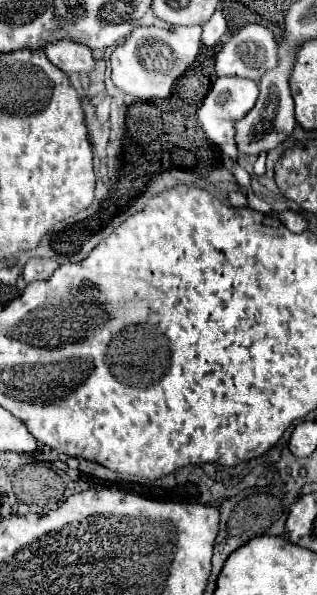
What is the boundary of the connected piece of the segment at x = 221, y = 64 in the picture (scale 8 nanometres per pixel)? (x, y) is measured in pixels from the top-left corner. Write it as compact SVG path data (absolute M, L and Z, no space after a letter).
M243 26L237 34L233 34L215 56L215 72L217 76L243 76L259 80L267 70L277 66L277 42L273 34L263 26Z

